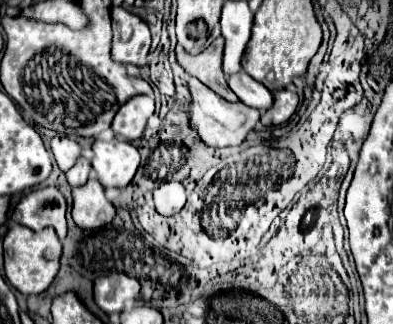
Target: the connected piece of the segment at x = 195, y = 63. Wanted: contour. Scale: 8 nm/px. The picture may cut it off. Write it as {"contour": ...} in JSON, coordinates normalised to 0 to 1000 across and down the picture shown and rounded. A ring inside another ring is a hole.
{"contour":[[[567,114],[547,120],[547,133],[537,133],[506,170],[486,170],[466,145],[450,145],[450,188],[481,231],[501,238],[532,275],[557,287],[567,306],[603,312],[603,293],[583,275],[578,244],[567,231],[562,182],[567,182]]]}

